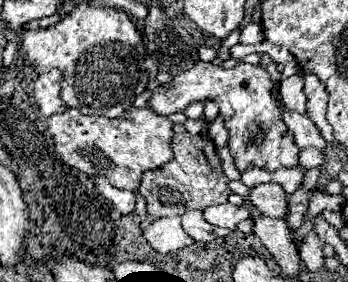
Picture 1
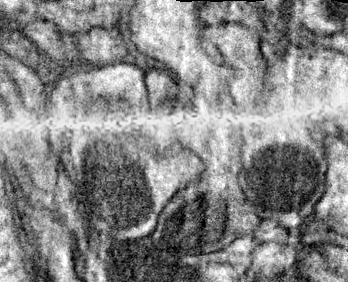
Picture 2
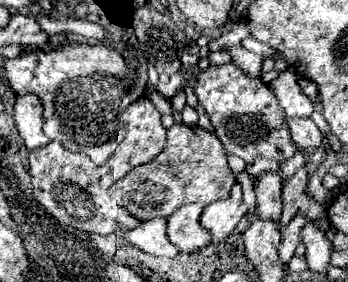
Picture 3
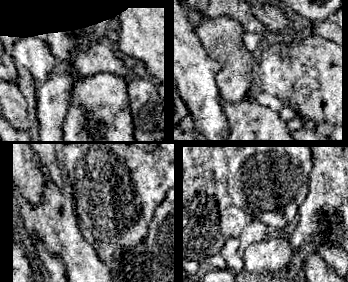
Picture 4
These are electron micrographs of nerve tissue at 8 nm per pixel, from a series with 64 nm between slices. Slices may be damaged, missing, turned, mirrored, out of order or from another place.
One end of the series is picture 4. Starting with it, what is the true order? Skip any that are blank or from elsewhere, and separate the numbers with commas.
4, 2, 3, 1

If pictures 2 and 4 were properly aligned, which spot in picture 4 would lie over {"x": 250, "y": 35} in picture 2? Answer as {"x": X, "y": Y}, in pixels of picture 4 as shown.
{"x": 232, "y": 27}

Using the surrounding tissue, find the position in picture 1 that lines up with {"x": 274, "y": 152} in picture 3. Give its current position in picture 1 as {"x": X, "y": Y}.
{"x": 280, "y": 162}

